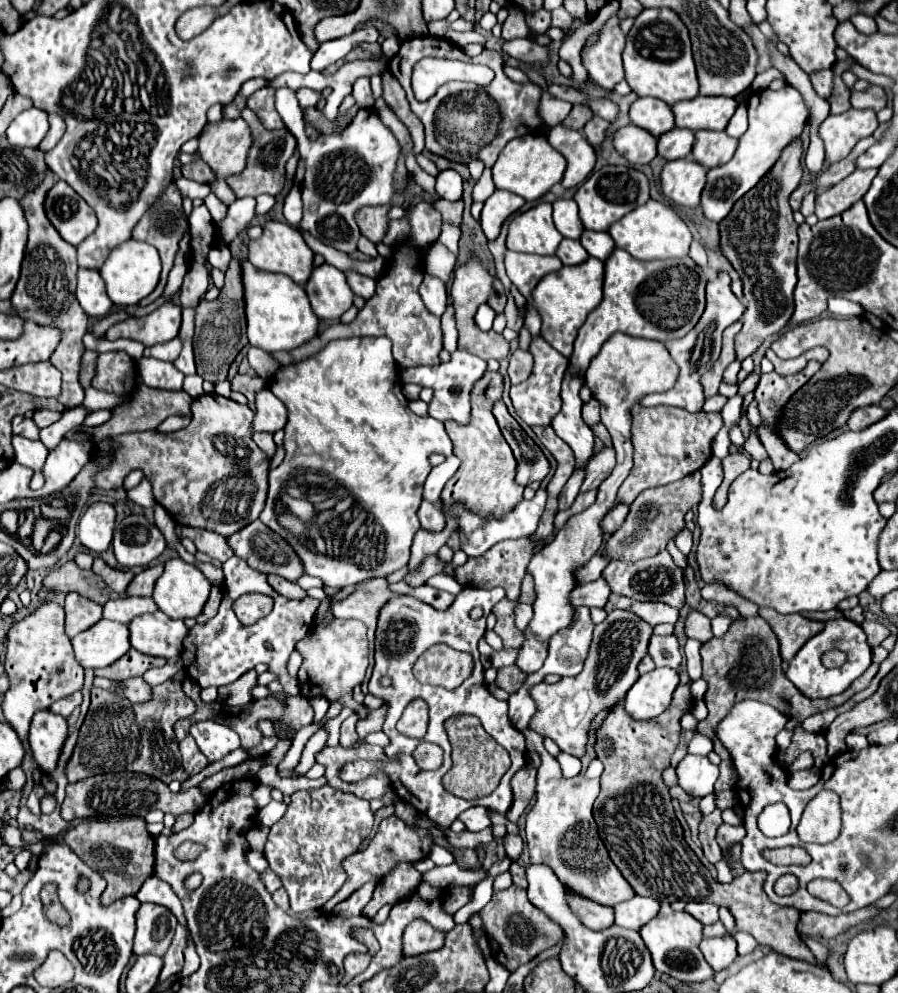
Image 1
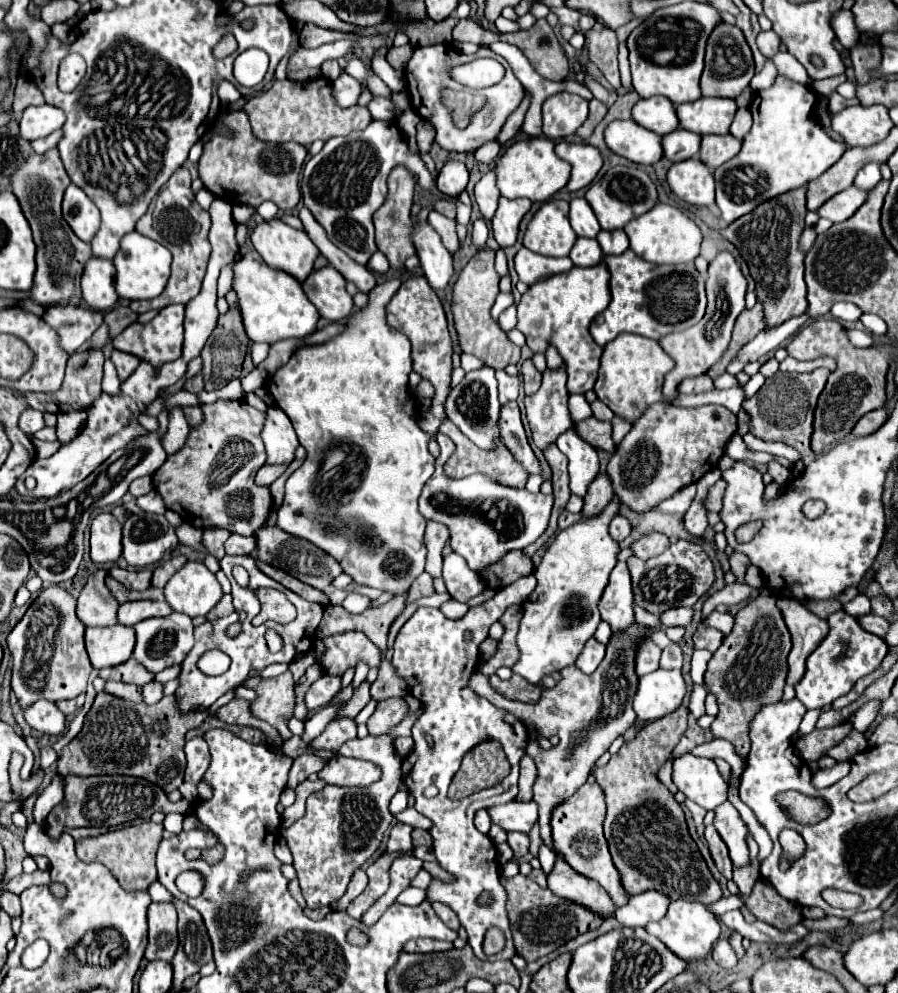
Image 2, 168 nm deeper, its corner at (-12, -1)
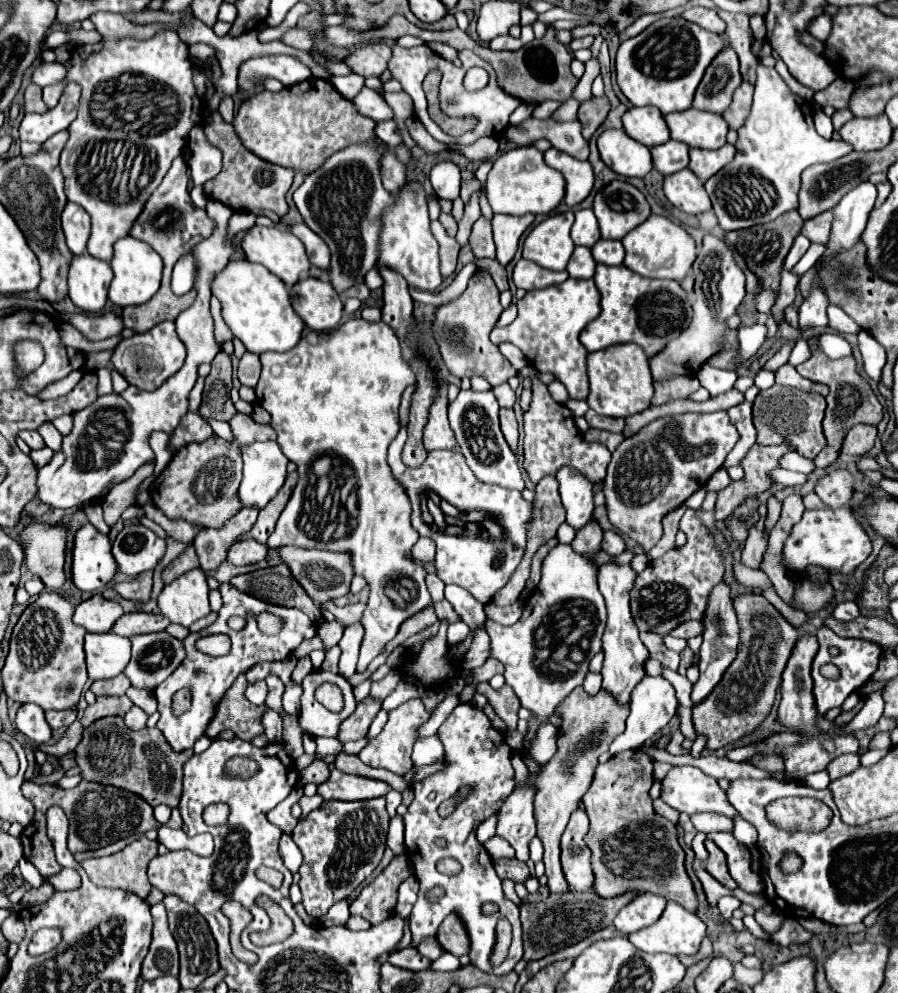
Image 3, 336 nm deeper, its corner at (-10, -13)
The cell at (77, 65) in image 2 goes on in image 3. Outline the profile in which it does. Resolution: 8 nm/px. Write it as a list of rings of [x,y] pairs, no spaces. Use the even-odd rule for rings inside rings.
[[[70,82],[54,108],[46,110],[44,114],[24,114],[20,124],[20,140],[42,144],[56,132],[66,130],[76,118],[79,100],[80,86]]]

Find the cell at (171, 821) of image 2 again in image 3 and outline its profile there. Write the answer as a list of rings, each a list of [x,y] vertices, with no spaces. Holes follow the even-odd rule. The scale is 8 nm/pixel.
[[[162,826],[158,830],[158,842],[164,844],[168,850],[180,850],[180,848],[192,848],[190,838],[182,832],[182,829],[172,829]]]

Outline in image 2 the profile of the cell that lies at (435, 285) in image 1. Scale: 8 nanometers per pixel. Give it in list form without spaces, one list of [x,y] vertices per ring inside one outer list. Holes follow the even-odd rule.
[[[428,222],[414,224],[412,242],[420,258],[426,280],[434,290],[444,290],[450,278],[454,276],[452,254],[442,246],[440,236],[428,226]]]

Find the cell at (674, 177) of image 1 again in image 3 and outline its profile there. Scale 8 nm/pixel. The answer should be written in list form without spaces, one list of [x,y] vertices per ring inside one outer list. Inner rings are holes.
[[[688,168],[666,176],[662,188],[664,188],[666,198],[678,210],[682,210],[686,214],[700,214],[700,212],[712,210],[704,184]]]

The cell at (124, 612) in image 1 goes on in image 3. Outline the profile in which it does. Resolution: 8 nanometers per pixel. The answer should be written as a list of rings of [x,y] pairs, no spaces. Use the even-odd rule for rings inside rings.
[[[132,612],[132,614],[122,614],[116,624],[114,632],[120,636],[134,636],[134,634],[150,634],[150,632],[160,632],[166,630],[170,622],[162,614],[146,614],[146,612]]]

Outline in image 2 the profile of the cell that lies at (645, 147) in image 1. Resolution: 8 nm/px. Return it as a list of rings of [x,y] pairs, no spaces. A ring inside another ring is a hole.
[[[614,120],[606,132],[604,132],[604,138],[606,138],[606,144],[608,148],[618,154],[618,156],[624,156],[628,158],[630,162],[636,162],[636,164],[656,164],[660,158],[662,158],[662,136],[658,136],[656,132],[652,130],[646,130],[642,128],[638,122],[634,120]]]

